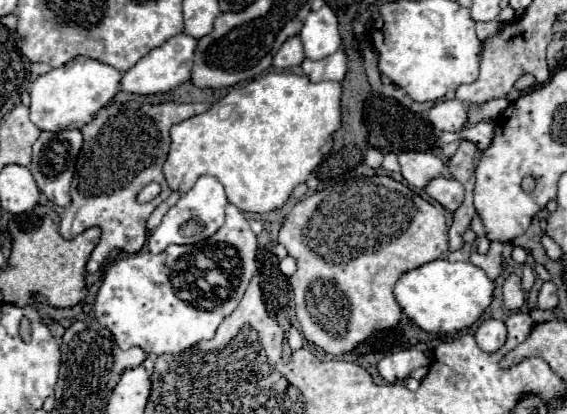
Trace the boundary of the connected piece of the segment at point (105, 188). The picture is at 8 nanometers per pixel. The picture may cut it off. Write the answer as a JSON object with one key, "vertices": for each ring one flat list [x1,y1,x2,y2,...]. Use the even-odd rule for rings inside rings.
{"vertices":[[115,103,99,109,95,117,81,129,83,147,77,155,75,175,69,187,71,205,65,209,65,215,61,219,61,235,65,239,73,239,93,225,101,229,101,239,85,267,87,273,95,273,113,249,137,253,143,247,147,239,145,219,163,199,171,195,171,189,161,171,163,157,167,157,169,129,179,121,185,121,197,113,205,113,209,107,209,103],[151,181,157,181,161,185,159,197,149,203,137,203,137,193]]}

